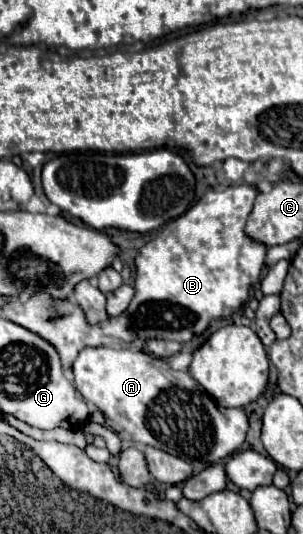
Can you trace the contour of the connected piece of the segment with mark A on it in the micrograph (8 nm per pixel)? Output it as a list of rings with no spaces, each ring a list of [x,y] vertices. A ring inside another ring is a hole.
[[[85,347],[79,351],[73,363],[75,387],[85,401],[99,407],[111,423],[127,431],[135,443],[151,445],[167,451],[169,455],[181,457],[187,463],[219,463],[245,441],[247,433],[247,415],[243,409],[221,409],[217,403],[199,387],[199,383],[183,371],[171,367],[157,367],[159,361],[147,355],[145,351],[131,349],[113,349],[113,347]]]

